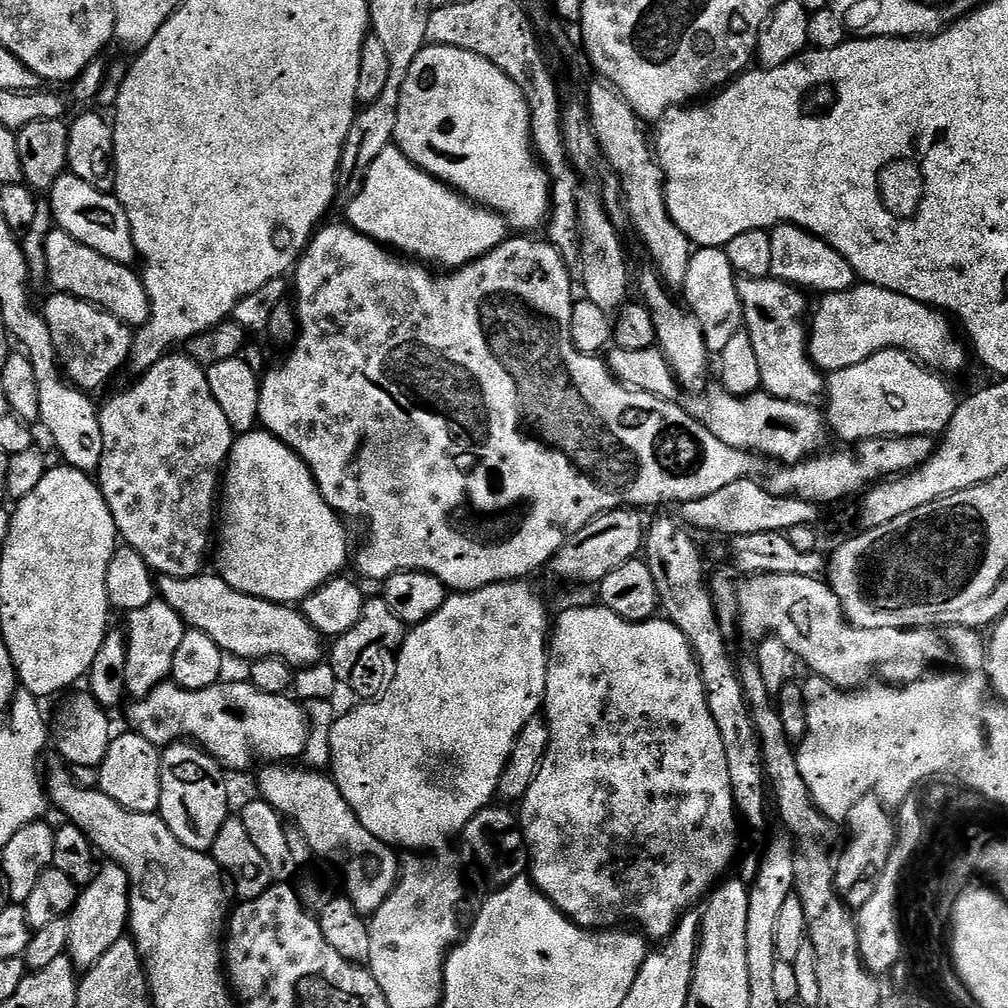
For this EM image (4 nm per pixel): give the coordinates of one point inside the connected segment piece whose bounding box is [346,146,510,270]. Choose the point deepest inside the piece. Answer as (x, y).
(398, 203)

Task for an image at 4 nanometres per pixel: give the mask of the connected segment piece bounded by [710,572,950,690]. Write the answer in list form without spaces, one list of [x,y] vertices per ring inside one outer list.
[[[770,572],[748,574],[740,579],[744,580],[711,577],[712,601],[716,604],[721,625],[729,626],[740,616],[740,624],[753,642],[759,642],[769,634],[780,635],[797,657],[812,667],[815,675],[823,676],[837,688],[848,690],[867,681],[864,679],[875,668],[884,675],[881,677],[892,682],[919,680],[933,667],[931,664],[935,660],[942,659],[947,652],[949,655],[949,641],[932,626],[861,628],[853,624],[836,591],[823,579]]]

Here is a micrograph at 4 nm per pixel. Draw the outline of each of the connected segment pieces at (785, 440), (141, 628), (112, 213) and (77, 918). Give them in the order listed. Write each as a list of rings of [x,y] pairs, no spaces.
[[[717,386],[708,396],[708,408],[712,411],[710,427],[722,442],[735,448],[766,452],[777,456],[780,462],[803,460],[825,447],[824,439],[830,434],[830,428],[825,413],[816,407],[812,402],[783,400],[763,390],[743,397]]]
[[[164,599],[151,600],[142,610],[127,613],[128,628],[128,658],[126,662],[127,691],[133,692],[133,697],[139,698],[150,694],[159,684],[165,683],[171,677],[174,666],[174,654],[178,654],[178,646],[182,646],[182,638],[186,631],[183,617],[170,607]]]
[[[63,174],[50,189],[52,220],[78,242],[90,246],[106,258],[119,264],[131,265],[137,259],[136,243],[132,237],[132,223],[120,197],[103,187],[86,182],[71,174]]]
[[[106,862],[102,870],[100,869],[93,875],[91,883],[85,885],[79,893],[75,907],[68,915],[69,936],[67,944],[67,955],[77,969],[87,970],[91,968],[99,958],[106,954],[115,942],[125,937],[131,915],[129,906],[129,894],[131,892],[131,883],[128,876],[128,871],[118,863]]]

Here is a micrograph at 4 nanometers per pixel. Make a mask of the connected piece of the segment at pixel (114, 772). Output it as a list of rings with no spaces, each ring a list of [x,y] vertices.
[[[127,730],[111,741],[103,762],[99,764],[99,789],[131,812],[155,813],[162,798],[160,777],[161,749],[135,730]]]

